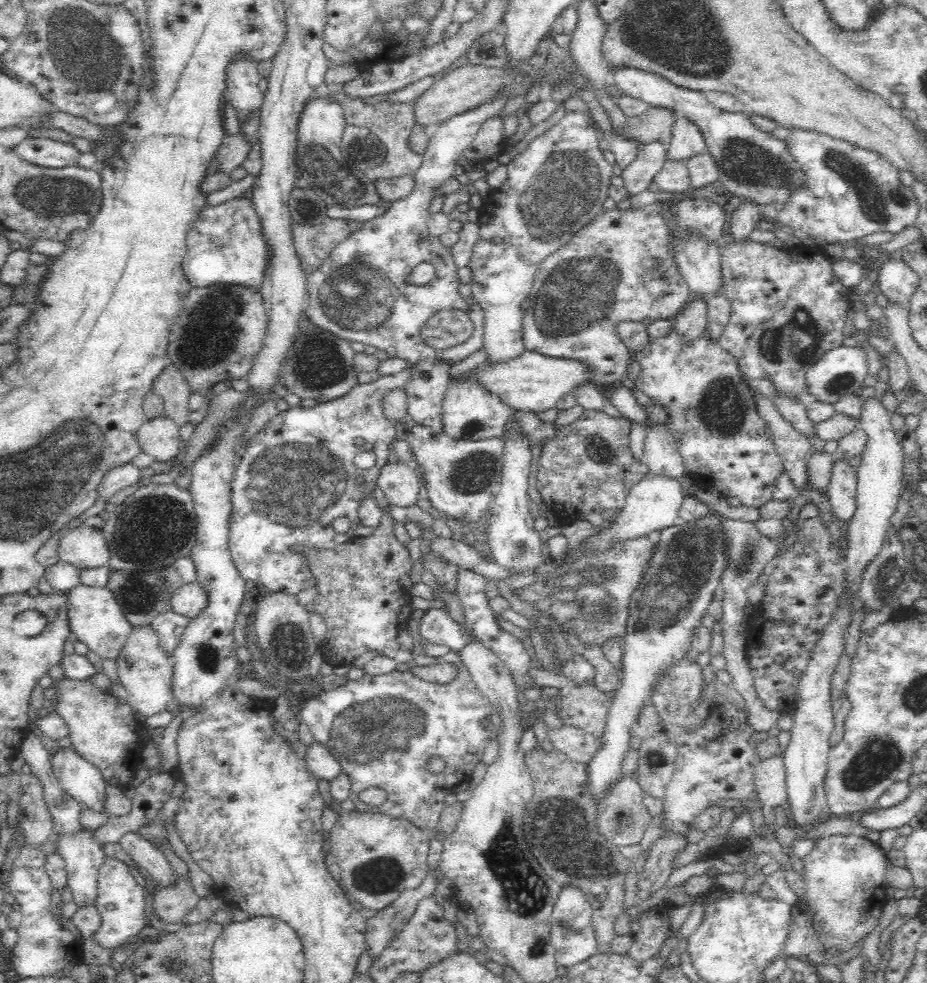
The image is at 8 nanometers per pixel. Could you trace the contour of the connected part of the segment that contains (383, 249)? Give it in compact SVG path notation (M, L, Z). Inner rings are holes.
M504 101L481 104L477 109L453 116L432 128L421 167L413 174L417 187L409 195L391 203L384 214L365 221L360 230L351 232L348 238L332 248L315 271L306 275L310 302L305 312L316 326L334 332L340 338L362 342L372 351L384 350L389 357L397 356L412 363L422 358L437 357L456 364L483 348L482 307L475 305L471 297L463 297L458 292L461 282L457 264L450 249L430 235L427 220L434 188L452 177L458 158L472 144L480 124L498 114L506 103ZM421 262L434 265L434 278L422 286L408 283L406 276ZM442 308L467 311L474 330L465 345L439 351L426 346L420 337L420 326Z

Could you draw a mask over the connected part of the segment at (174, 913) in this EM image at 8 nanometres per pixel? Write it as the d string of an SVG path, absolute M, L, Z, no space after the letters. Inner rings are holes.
M189 878L180 879L175 887L156 891L154 914L166 924L178 923L198 905L200 899Z

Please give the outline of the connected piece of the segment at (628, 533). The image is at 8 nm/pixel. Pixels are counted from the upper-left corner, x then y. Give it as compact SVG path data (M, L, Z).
M648 472L635 486L632 486L626 506L619 510L620 516L616 518L616 522L601 533L594 535L585 548L591 548L591 550L608 548L614 540L636 538L636 536L644 536L654 530L672 526L679 521L678 514L686 498L683 495L680 479Z

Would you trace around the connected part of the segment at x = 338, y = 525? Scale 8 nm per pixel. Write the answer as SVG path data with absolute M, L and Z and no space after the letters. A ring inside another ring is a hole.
M410 368L404 369L398 374L380 376L372 382L358 384L352 388L348 394L328 402L321 402L309 408L298 405L290 407L286 411L280 411L272 418L272 420L268 421L266 427L261 429L261 432L258 432L248 442L235 464L232 481L228 484L230 488L229 504L231 505L231 514L228 516L229 551L231 552L232 561L234 562L240 577L244 581L250 580L255 583L260 583L269 593L286 593L288 595L297 595L301 590L310 588L311 586L317 586L318 579L312 575L310 568L303 558L294 553L294 551L290 549L290 546L294 546L294 544L303 544L304 546L311 546L312 548L330 550L355 536L354 530L360 525L360 506L366 502L368 496L371 496L372 490L377 486L377 480L382 468L384 468L386 463L390 462L394 452L394 442L398 442L398 439L402 438L402 435L397 428L393 427L393 424L384 418L380 400L382 400L382 394L388 392L390 388L404 388L408 376L410 376ZM365 451L369 451L376 455L376 464L372 468L368 468L368 470L358 468L353 462L359 453ZM359 476L365 478L365 481L360 485L356 483L356 478Z

